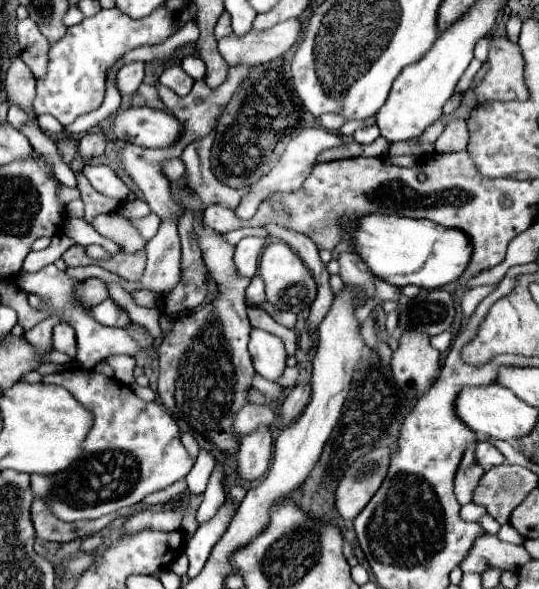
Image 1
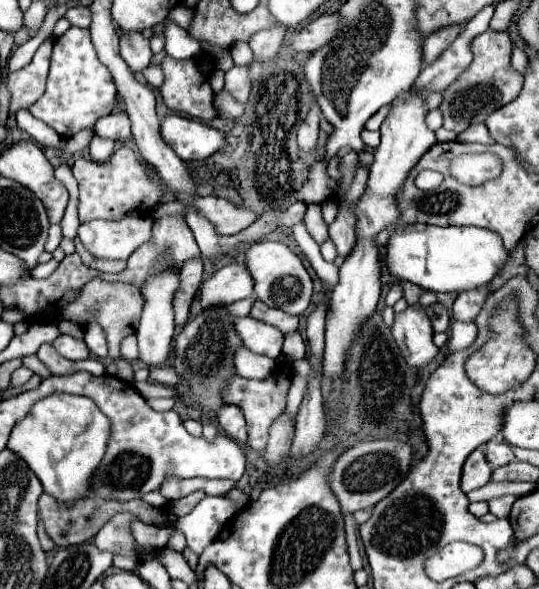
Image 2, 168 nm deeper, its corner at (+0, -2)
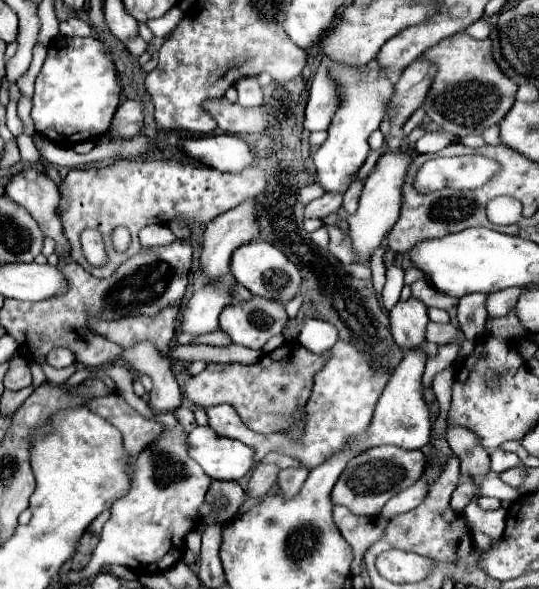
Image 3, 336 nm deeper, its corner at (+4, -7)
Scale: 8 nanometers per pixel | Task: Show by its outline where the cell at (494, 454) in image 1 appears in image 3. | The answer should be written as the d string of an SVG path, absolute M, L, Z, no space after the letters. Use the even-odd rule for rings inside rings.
M495 449L495 451L491 451L491 469L495 471L495 473L503 473L503 471L507 471L507 469L511 469L511 467L517 467L521 461L519 461L519 457L515 455L515 453L507 453L507 451L503 451L503 449Z

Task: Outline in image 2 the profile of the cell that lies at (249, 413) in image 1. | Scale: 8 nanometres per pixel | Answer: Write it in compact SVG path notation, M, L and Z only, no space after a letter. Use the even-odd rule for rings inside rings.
M225 404L219 410L219 426L225 430L229 438L233 438L239 444L245 444L245 418L239 406Z

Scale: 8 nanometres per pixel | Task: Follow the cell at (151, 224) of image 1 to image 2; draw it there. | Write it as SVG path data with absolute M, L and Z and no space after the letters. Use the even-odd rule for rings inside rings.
M125 216L123 220L93 220L81 224L77 236L87 252L97 258L127 260L141 244L149 242L153 228L151 216Z

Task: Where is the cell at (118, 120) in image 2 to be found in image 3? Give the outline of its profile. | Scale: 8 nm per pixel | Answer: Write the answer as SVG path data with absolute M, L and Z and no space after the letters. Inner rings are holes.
M127 99L125 103L121 103L113 117L113 131L119 137L129 139L139 133L141 125L143 125L143 103L139 99Z

